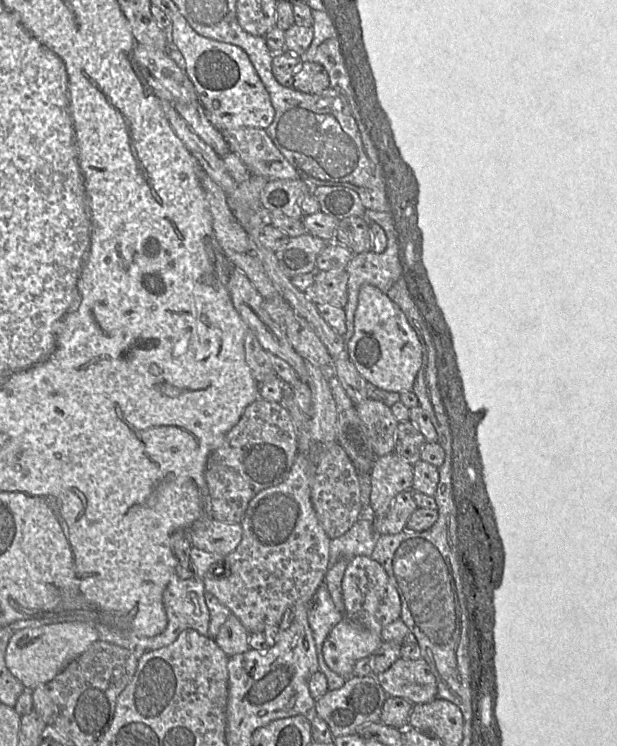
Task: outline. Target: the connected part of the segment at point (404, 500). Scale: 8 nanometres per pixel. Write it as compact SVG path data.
M414 490L399 493L391 502L389 511L384 516L374 516L373 529L380 535L397 534L405 530L406 523L418 508L412 497Z

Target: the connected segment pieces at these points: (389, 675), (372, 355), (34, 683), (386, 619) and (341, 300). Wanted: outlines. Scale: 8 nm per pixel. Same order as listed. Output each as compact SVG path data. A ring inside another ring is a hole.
M400 657L386 671L375 676L388 696L404 698L414 705L428 703L437 698L436 678L422 658L410 660Z
M365 284L359 290L354 334L347 344L347 356L367 383L400 394L412 392L423 351L404 313L378 288Z
M66 621L24 628L10 637L5 651L5 663L12 675L26 689L34 690L51 681L97 640L99 640L98 631L91 624L82 621Z
M355 556L348 560L341 586L345 619L354 621L380 635L388 624L400 618L400 596L383 566L371 557Z
M346 268L314 271L313 284L304 293L315 305L328 304L344 309L348 300L347 285Z

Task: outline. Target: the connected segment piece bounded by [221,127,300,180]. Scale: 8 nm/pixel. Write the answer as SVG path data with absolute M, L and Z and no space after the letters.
M241 127L221 131L230 151L236 153L252 175L267 180L300 179L264 129Z

